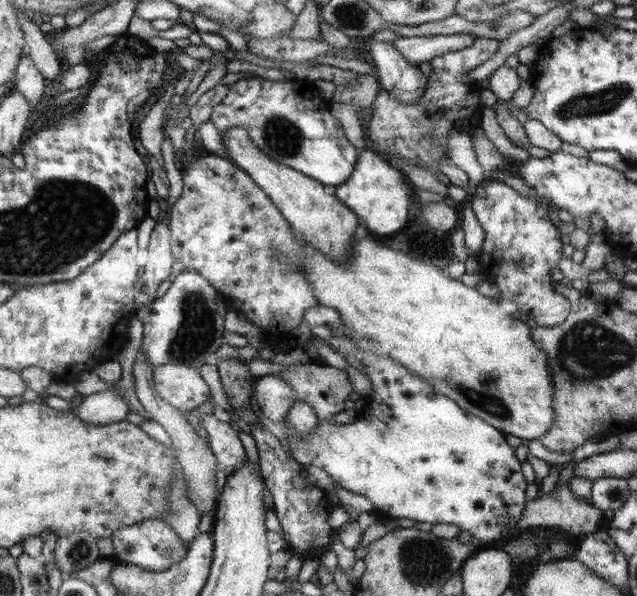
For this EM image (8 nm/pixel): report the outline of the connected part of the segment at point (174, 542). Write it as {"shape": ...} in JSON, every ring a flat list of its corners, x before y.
{"shape":[[151,519,127,528,119,529,112,539,113,559,138,566,147,571,167,571,174,564,179,564,187,556,190,545,185,545,179,534,175,533,163,520]]}

